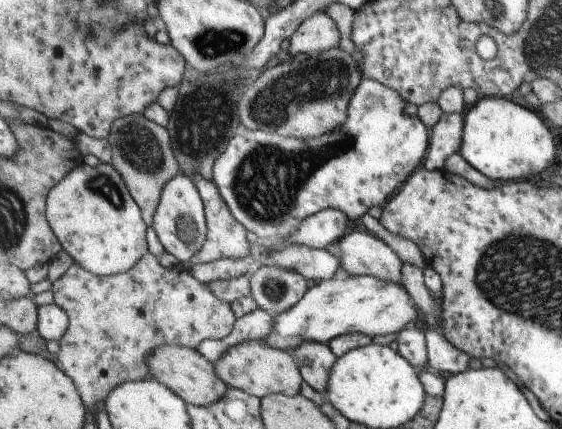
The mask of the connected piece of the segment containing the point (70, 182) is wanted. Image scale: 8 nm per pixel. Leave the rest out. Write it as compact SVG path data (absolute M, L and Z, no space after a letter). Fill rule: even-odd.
M100 163L91 168L81 165L71 171L48 196L46 215L64 250L74 262L99 276L118 275L129 272L147 253L150 252L148 229L151 227L143 218L142 208L134 199L121 173L114 167Z

